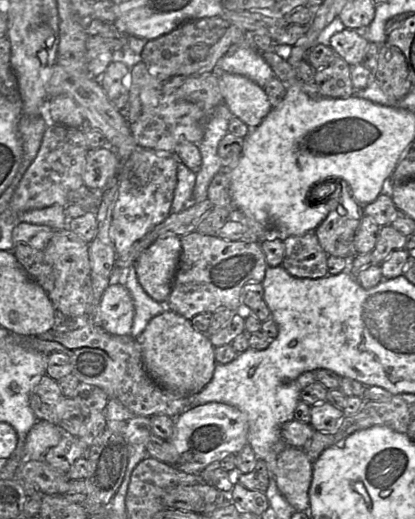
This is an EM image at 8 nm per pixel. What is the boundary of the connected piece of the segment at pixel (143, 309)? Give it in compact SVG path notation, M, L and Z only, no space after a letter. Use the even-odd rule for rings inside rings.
M135 264L125 271L124 286L129 291L134 303L134 318L130 334L137 338L149 321L168 310L166 303L152 299L141 287L137 279Z

